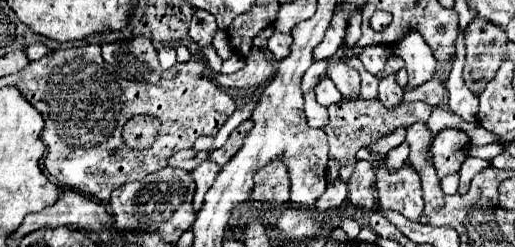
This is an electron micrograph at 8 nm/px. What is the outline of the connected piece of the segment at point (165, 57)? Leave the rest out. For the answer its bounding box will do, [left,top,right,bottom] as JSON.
[157,45,175,69]

